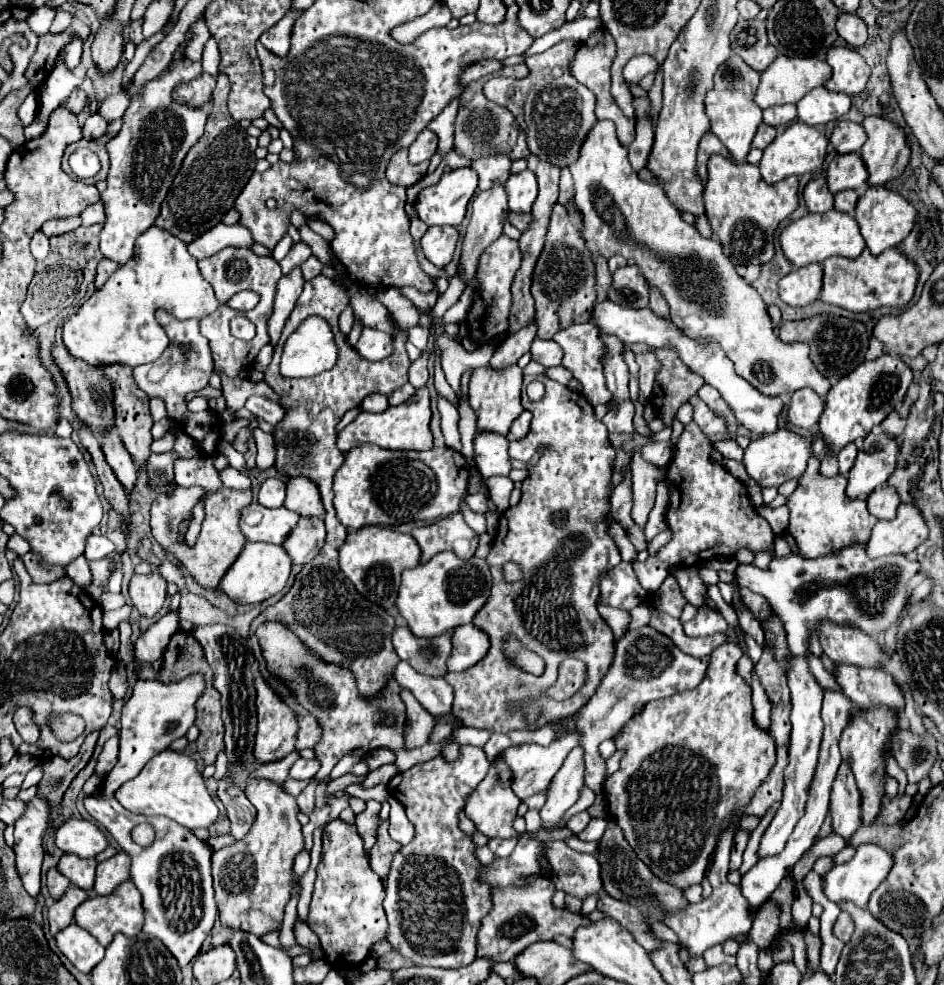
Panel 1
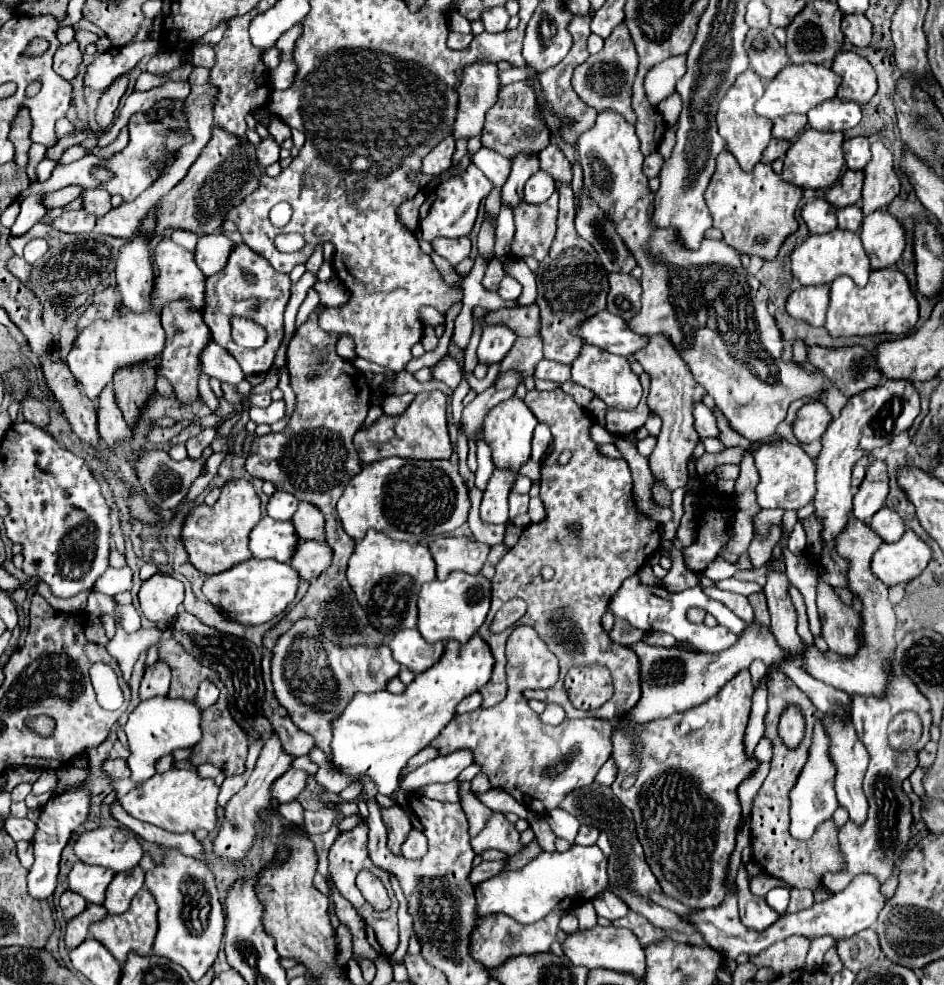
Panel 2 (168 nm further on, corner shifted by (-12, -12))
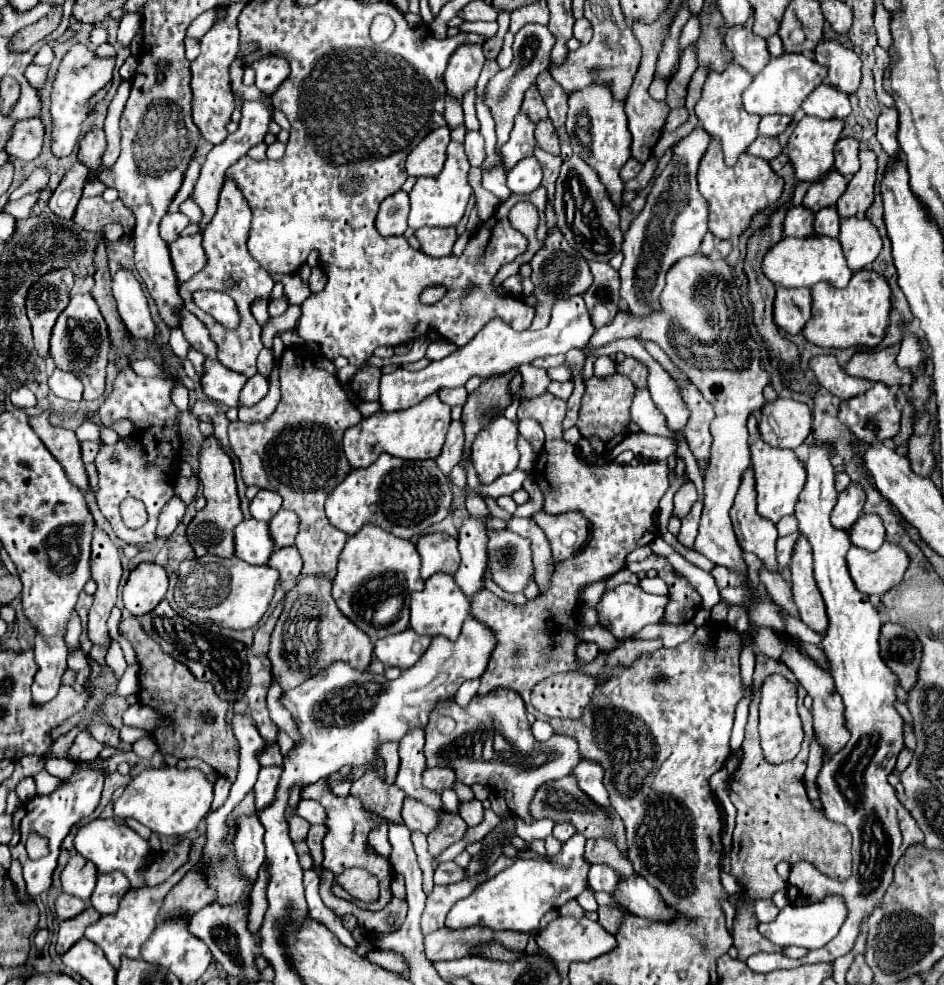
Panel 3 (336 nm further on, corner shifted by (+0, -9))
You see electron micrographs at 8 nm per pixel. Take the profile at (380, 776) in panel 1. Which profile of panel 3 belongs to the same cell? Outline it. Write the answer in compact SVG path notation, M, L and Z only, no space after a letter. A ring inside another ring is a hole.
M312 825L310 831L308 831L308 837L306 837L306 845L310 847L310 855L318 865L322 865L322 839L324 839L324 833L326 833L324 825Z

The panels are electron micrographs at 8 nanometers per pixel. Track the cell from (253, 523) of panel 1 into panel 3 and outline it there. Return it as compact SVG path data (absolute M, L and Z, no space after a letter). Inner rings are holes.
M246 519L234 529L234 547L236 557L250 565L266 565L276 549L268 525L256 519Z

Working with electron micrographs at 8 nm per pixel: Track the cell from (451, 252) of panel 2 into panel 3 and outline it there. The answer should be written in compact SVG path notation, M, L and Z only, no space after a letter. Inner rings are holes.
M422 227L416 231L422 251L434 257L446 257L452 253L456 241L456 227Z

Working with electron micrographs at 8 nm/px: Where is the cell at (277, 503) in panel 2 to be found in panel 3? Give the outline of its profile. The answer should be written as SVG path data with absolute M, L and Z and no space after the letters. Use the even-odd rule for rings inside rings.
M262 489L250 501L250 515L254 519L258 519L258 521L266 521L268 523L278 513L280 507L282 507L282 497L278 493L274 493L274 491Z

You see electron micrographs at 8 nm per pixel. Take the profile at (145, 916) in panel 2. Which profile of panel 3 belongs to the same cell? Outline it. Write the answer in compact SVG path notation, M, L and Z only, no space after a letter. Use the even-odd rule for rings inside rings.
M178 869L168 881L164 881L162 885L156 885L156 887L142 887L142 889L130 889L122 901L120 901L120 909L112 915L104 915L100 917L98 923L90 925L90 929L86 929L86 939L90 939L92 943L96 943L106 959L110 961L110 965L114 969L120 967L120 959L122 955L130 957L130 959L138 959L140 957L140 947L142 943L152 935L154 927L156 927L156 915L158 915L158 909L162 907L162 901L164 897L168 895L168 891L184 877L182 869Z

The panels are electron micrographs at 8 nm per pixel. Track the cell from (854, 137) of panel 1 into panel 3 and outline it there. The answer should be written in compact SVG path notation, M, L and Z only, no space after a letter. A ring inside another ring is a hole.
M852 137L840 139L836 143L834 157L836 157L836 161L834 161L836 171L842 173L844 177L852 177L860 169L860 163L858 163L858 141L852 139Z

